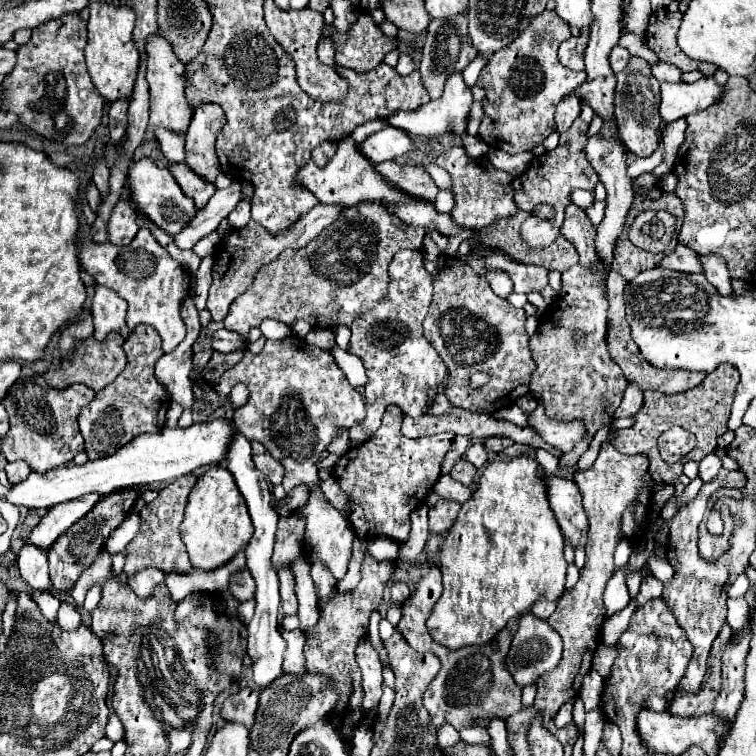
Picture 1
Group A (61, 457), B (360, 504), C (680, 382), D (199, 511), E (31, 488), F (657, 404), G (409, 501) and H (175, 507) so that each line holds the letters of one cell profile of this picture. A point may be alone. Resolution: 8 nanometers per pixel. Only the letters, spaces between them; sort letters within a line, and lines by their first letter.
A
B G
C
D
E
F
H

